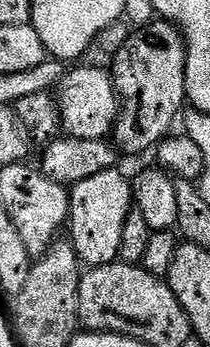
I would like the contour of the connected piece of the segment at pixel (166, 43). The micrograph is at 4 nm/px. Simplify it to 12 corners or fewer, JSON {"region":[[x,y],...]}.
{"region":[[165,20],[114,57],[112,135],[153,151],[188,102],[186,40]]}

